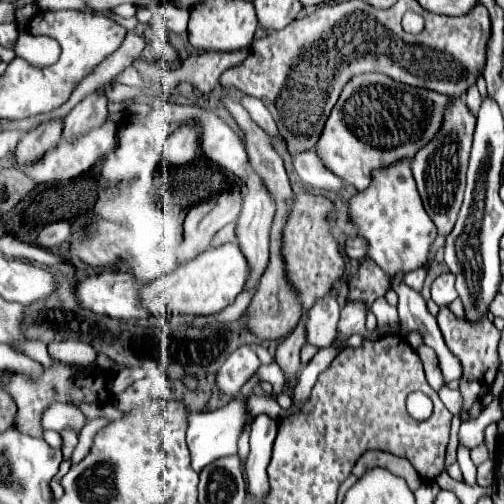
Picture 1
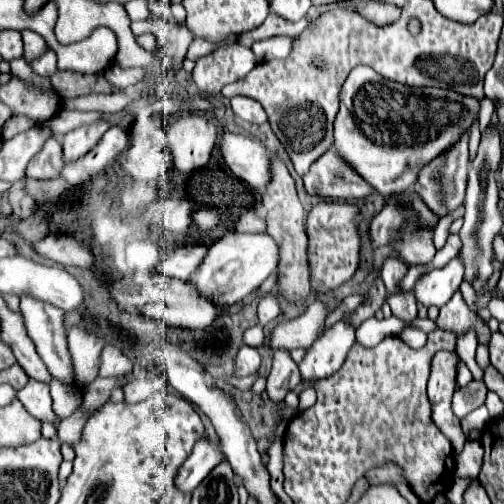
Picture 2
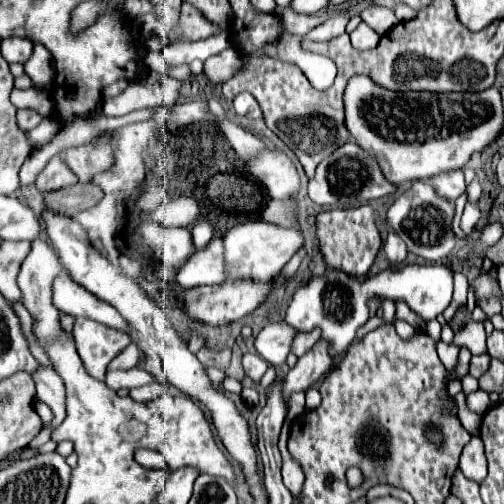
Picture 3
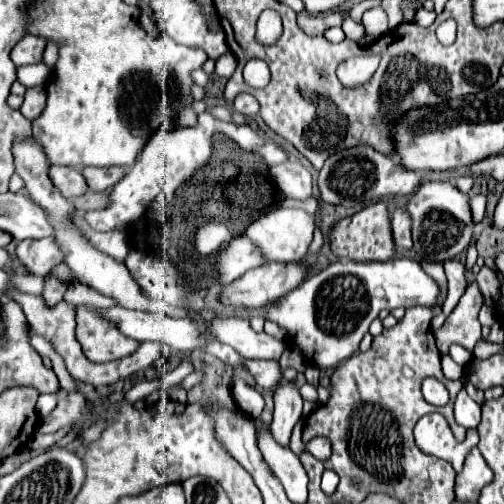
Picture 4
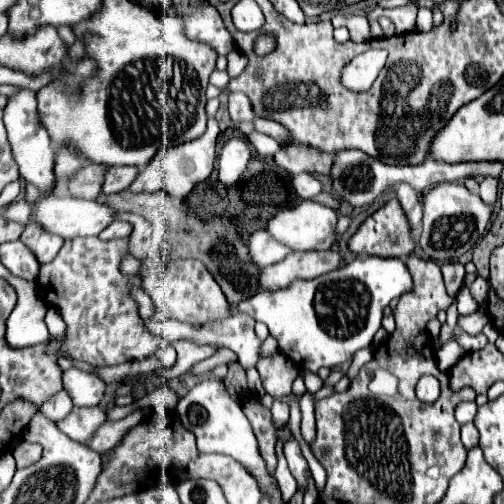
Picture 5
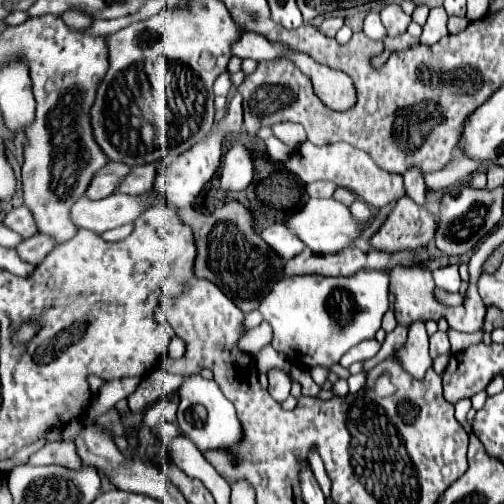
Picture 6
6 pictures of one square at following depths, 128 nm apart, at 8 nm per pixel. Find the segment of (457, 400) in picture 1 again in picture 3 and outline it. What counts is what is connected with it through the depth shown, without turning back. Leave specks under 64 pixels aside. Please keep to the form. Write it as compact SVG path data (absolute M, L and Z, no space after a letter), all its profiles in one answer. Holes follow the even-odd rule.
M478 390L478 392L474 392L474 394L468 394L466 398L468 398L468 408L474 410L474 412L478 412L480 416L492 406L492 404L490 404L490 398L488 398L488 394L486 394L484 390Z

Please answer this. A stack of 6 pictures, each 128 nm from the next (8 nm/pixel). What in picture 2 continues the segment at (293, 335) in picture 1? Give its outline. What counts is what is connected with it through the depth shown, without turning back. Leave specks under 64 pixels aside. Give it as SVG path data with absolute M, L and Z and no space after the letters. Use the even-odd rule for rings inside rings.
M276 352L274 354L274 366L272 366L272 372L268 376L268 382L266 382L266 392L270 396L270 400L274 404L282 404L284 402L284 396L298 388L300 384L300 372L296 368L296 364L292 362L290 354L288 352Z

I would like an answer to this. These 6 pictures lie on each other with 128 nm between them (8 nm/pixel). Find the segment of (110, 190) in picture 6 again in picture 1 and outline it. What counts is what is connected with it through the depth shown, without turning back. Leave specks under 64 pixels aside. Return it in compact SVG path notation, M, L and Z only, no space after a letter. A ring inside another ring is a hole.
M50 120L30 130L16 146L18 164L28 166L44 158L50 150L54 150L60 144L60 134L62 134L62 120Z

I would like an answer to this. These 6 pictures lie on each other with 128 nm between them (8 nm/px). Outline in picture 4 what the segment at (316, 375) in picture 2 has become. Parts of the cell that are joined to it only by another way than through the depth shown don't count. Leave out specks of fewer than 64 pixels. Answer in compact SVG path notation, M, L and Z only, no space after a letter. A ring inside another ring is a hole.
M282 384L274 392L274 420L270 424L270 432L274 440L290 448L290 434L296 422L302 418L302 396L298 392L296 384Z

